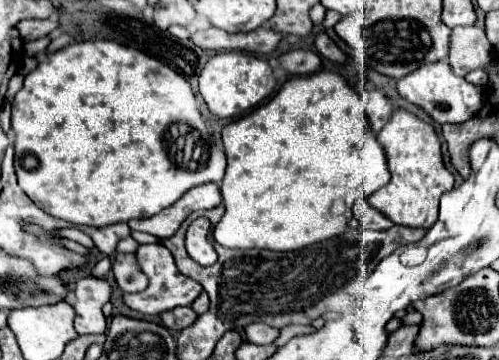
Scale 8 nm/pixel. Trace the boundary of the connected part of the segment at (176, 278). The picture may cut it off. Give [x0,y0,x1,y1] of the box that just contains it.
[123,243,203,315]

